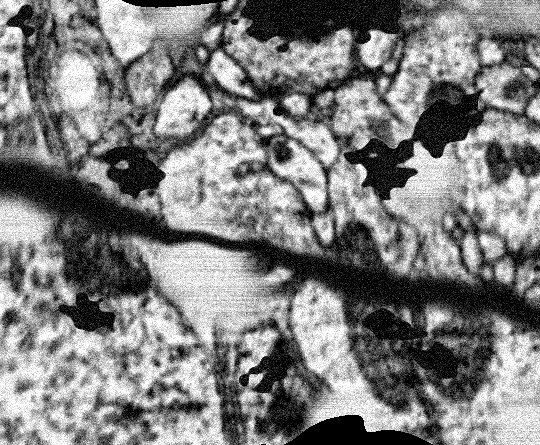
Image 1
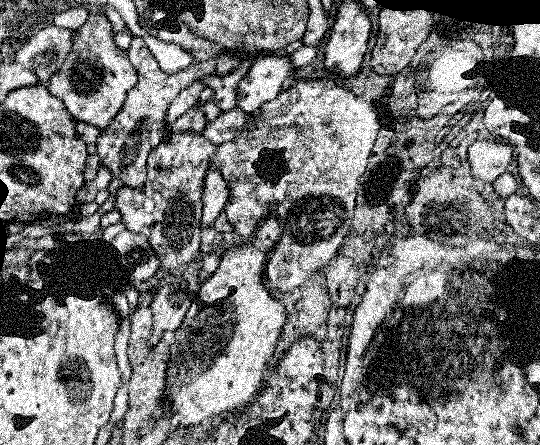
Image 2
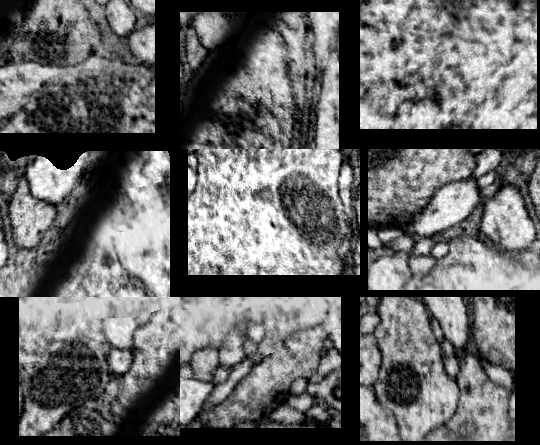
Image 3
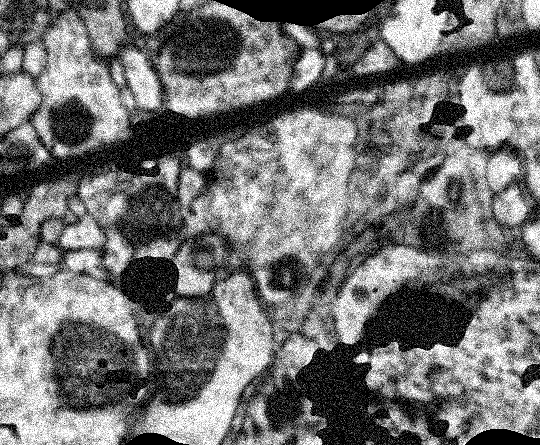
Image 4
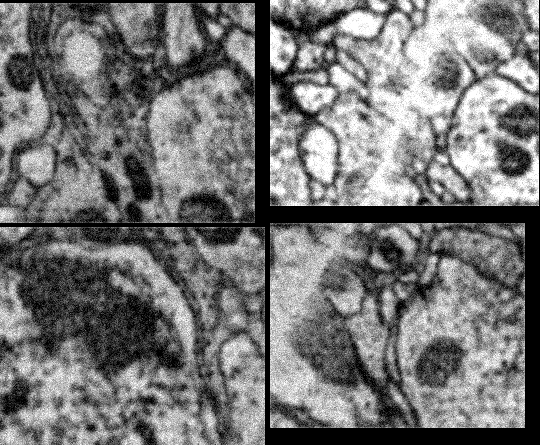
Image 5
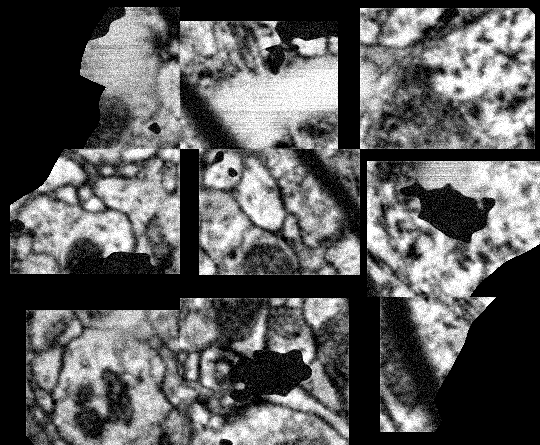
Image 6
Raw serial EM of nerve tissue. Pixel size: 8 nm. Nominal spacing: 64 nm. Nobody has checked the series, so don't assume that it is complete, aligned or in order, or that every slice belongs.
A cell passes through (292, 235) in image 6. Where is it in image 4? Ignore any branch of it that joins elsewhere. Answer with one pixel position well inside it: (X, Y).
(191, 183)

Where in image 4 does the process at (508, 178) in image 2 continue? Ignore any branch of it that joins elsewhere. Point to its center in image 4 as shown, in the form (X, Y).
(510, 209)

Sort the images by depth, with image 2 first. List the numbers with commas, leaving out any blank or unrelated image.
2, 5, 6, 3, 1, 4

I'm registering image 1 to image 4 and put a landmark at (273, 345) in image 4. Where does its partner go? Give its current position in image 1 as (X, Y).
(295, 335)

